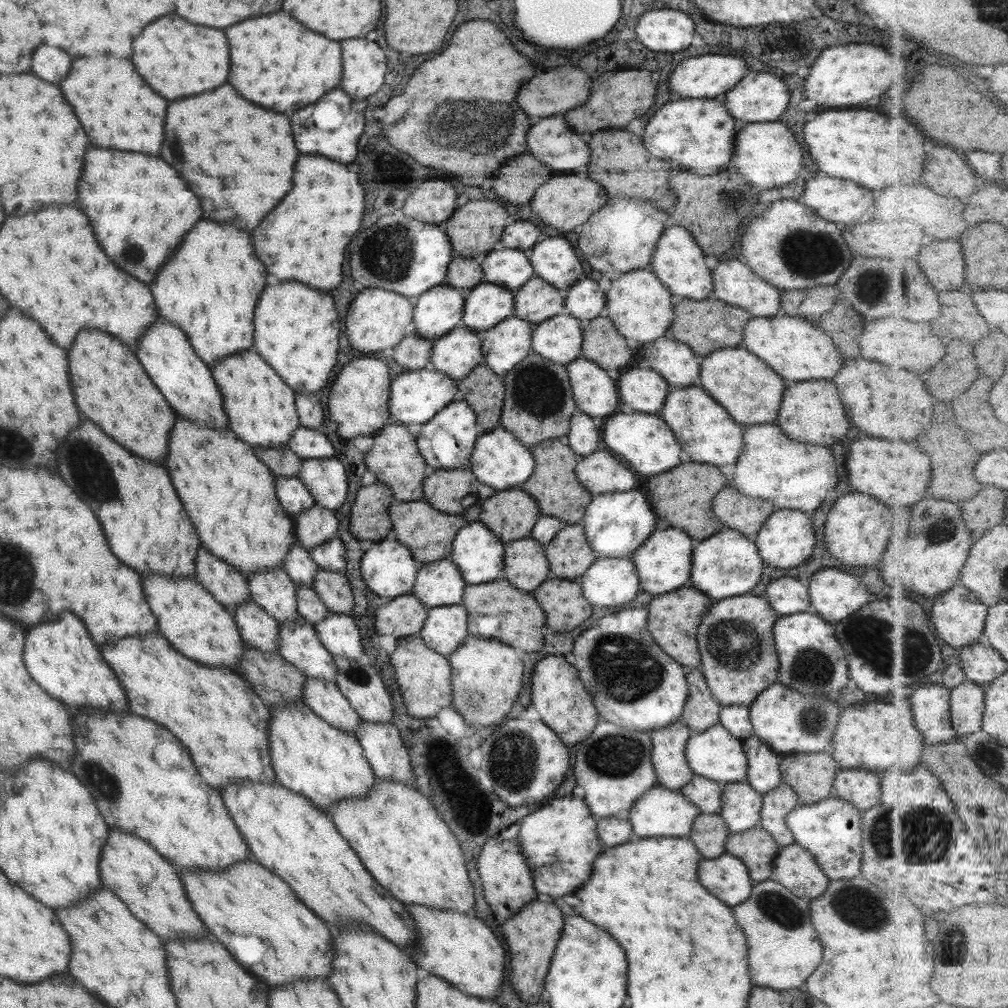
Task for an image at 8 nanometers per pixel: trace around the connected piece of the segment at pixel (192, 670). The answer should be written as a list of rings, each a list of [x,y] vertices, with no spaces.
[[[151,632],[139,638],[121,638],[101,646],[102,659],[117,676],[129,710],[137,716],[147,716],[159,726],[167,728],[189,752],[199,776],[205,784],[221,790],[227,782],[245,779],[254,783],[277,782],[269,760],[267,723],[269,708],[251,690],[249,684],[237,672],[223,667],[200,665],[177,654],[169,648],[169,642],[159,634]]]

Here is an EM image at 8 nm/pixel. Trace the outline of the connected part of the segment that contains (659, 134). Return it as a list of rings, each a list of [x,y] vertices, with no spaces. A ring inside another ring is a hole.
[[[675,100],[661,106],[643,128],[643,146],[645,150],[659,160],[671,160],[693,174],[709,176],[719,172],[719,168],[731,160],[733,144],[733,120],[727,114],[725,106],[715,100]]]

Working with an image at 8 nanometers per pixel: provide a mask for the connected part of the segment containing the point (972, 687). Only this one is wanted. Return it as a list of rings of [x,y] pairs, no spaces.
[[[965,680],[952,690],[950,701],[953,728],[960,736],[982,730],[986,712],[986,687]]]

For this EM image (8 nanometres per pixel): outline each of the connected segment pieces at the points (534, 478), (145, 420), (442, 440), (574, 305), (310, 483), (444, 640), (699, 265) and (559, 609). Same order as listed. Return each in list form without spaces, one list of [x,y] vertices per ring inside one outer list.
[[[541,442],[534,445],[531,448],[535,463],[533,472],[519,488],[535,499],[541,515],[552,516],[567,525],[575,525],[582,519],[585,507],[589,504],[593,494],[577,482],[574,466],[578,456],[567,446],[557,445],[555,442]]]
[[[89,328],[75,334],[73,344],[67,350],[67,360],[71,378],[69,386],[77,410],[135,456],[161,464],[167,452],[165,444],[173,412],[157,388],[149,382],[133,352],[117,338]]]
[[[462,399],[443,405],[443,408],[440,408],[439,412],[431,417],[431,420],[420,426],[414,439],[417,450],[427,466],[445,470],[467,469],[470,466],[469,457],[479,433],[474,412]]]
[[[582,277],[575,281],[563,293],[564,313],[583,323],[604,314],[604,294],[595,283]]]
[[[336,458],[301,459],[297,478],[321,508],[334,511],[345,500],[347,477]]]
[[[462,604],[426,609],[425,620],[417,635],[427,648],[445,657],[459,648],[467,636],[466,618]]]
[[[669,223],[663,228],[656,240],[655,250],[652,252],[648,269],[669,290],[669,294],[675,294],[681,298],[691,298],[691,300],[712,298],[711,271],[706,266],[704,258],[705,255],[697,246],[691,233],[682,227]]]
[[[549,576],[535,590],[533,598],[545,614],[545,626],[551,632],[569,632],[591,614],[591,604],[582,595],[576,580]]]

